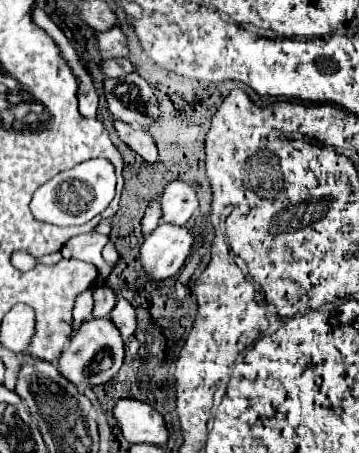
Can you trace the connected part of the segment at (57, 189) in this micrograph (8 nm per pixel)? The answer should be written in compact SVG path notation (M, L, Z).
M95 158L58 173L48 183L44 183L30 201L30 211L38 221L70 227L70 225L84 225L96 215L100 215L108 203L114 199L116 193L116 174L114 165L106 159Z

